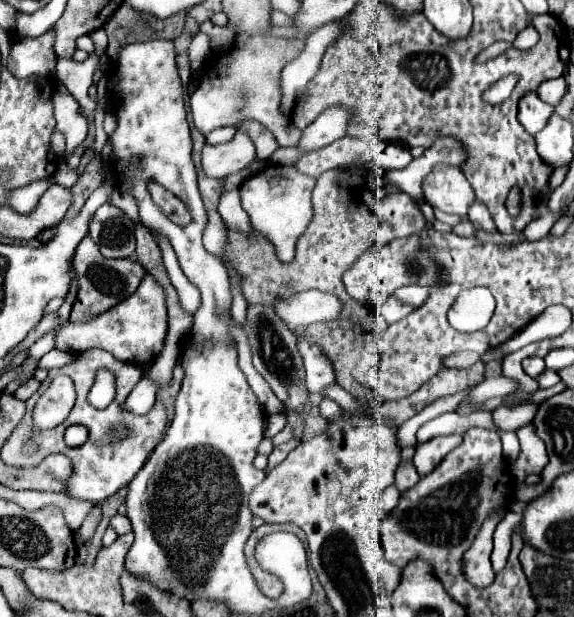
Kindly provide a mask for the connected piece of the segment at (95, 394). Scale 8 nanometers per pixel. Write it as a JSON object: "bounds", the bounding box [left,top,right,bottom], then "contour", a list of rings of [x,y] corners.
{"bounds":[89,370,115,408],"contour":[[[97,370],[95,384],[89,392],[89,404],[95,408],[105,408],[115,398],[115,376],[109,370]]]}

